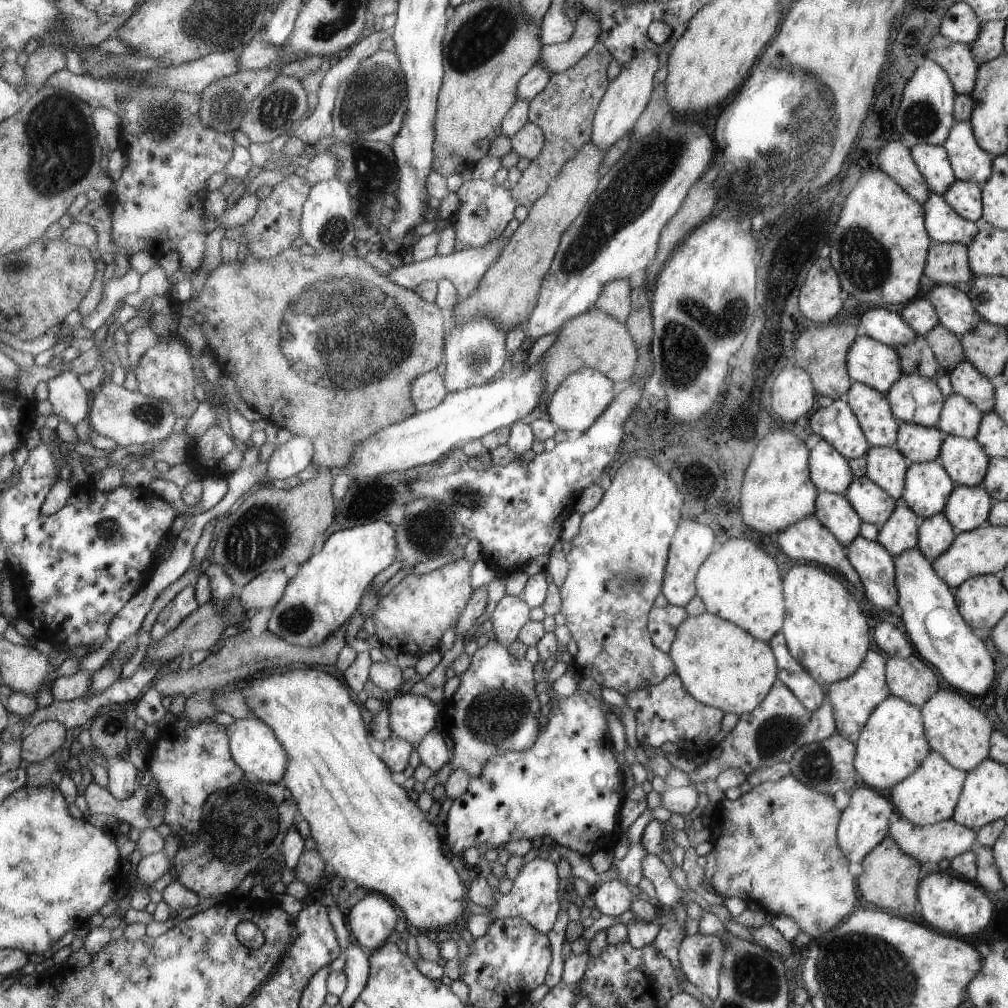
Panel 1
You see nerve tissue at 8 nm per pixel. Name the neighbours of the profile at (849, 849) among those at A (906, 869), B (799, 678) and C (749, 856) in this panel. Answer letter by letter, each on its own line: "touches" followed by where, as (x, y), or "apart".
A: touches (872, 848)
B: apart
C: touches (837, 841)

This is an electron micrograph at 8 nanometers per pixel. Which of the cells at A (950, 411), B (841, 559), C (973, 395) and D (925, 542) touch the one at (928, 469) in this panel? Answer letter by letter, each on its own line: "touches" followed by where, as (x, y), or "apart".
A: apart
B: apart
C: apart
D: touches (931, 516)

